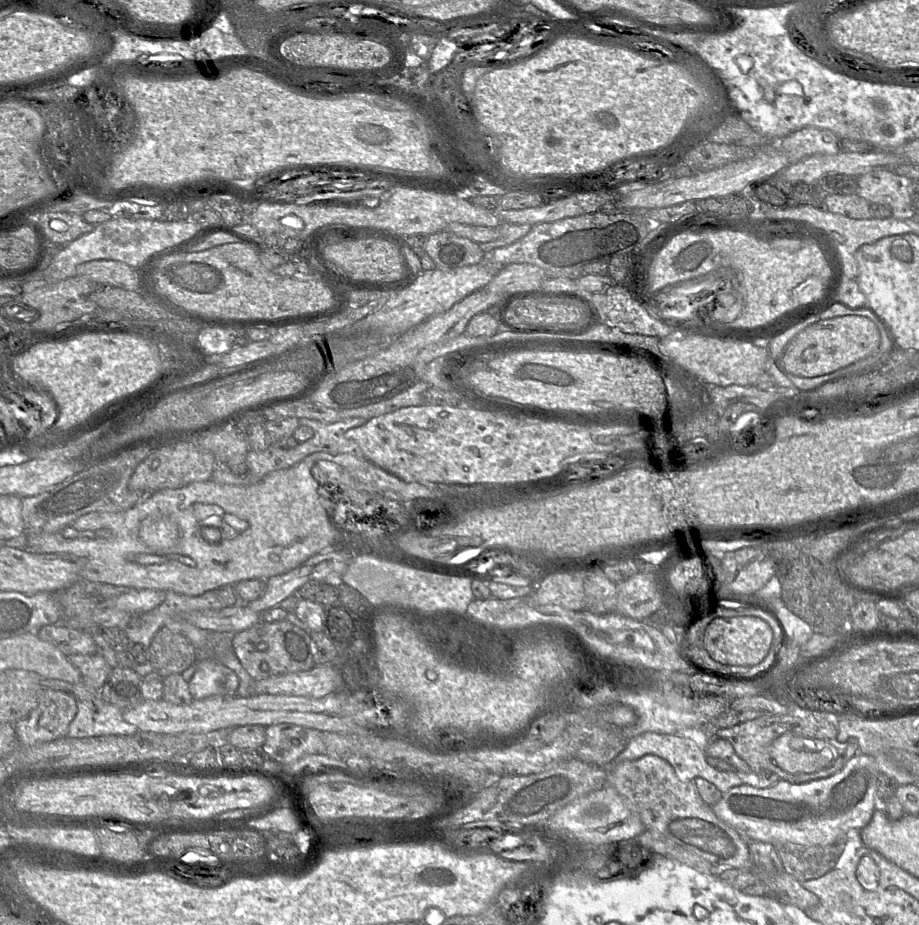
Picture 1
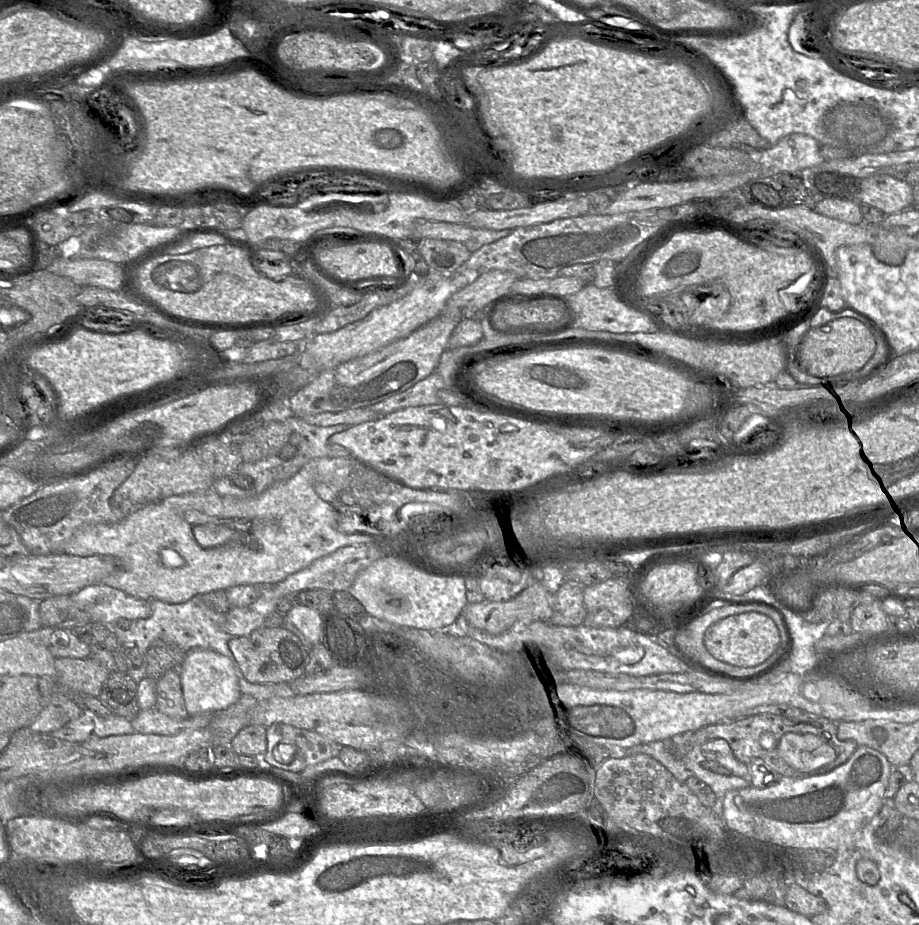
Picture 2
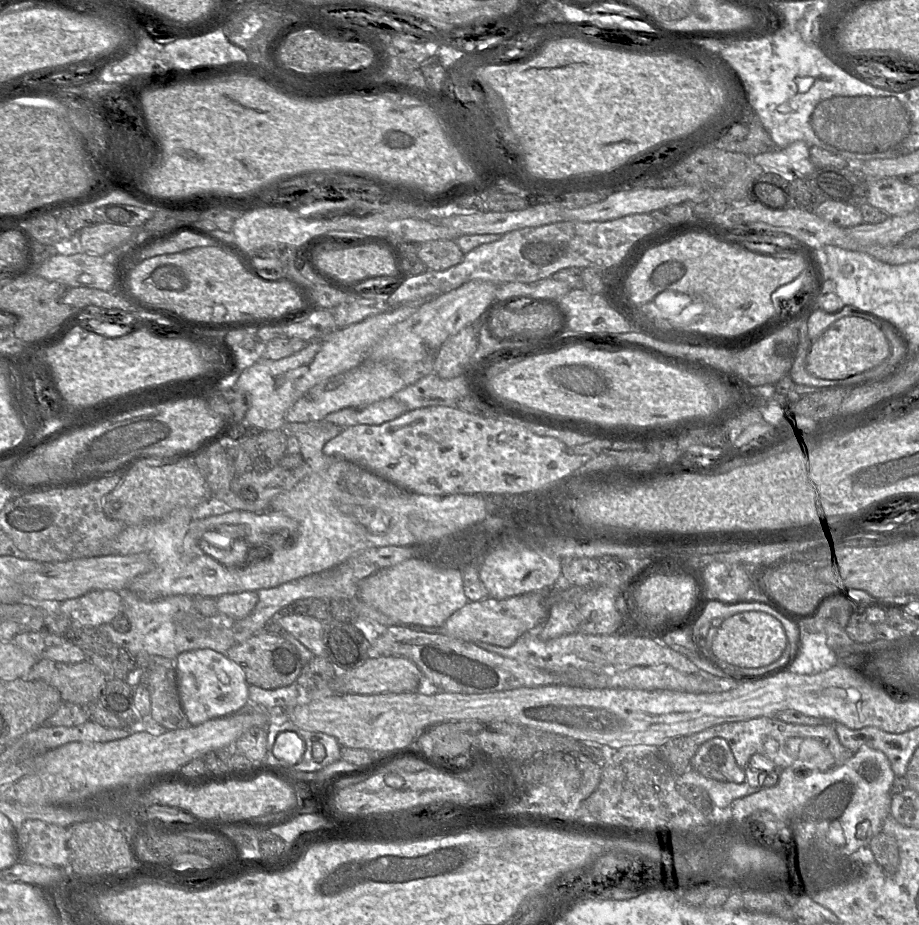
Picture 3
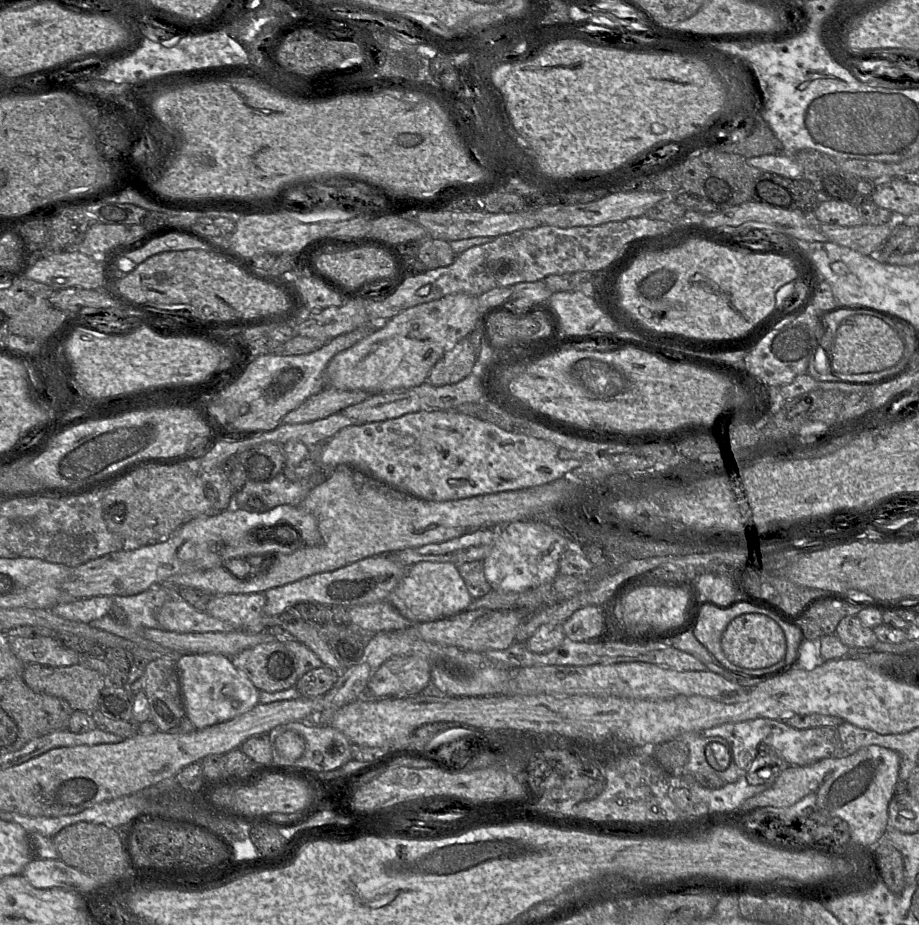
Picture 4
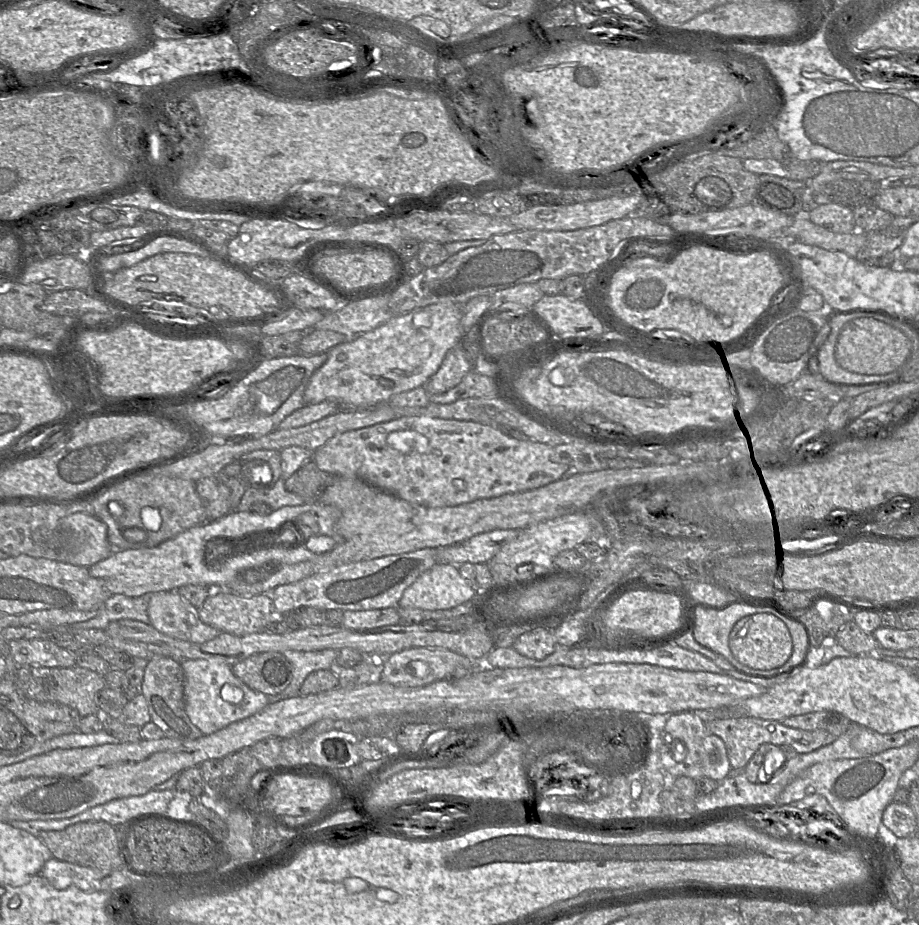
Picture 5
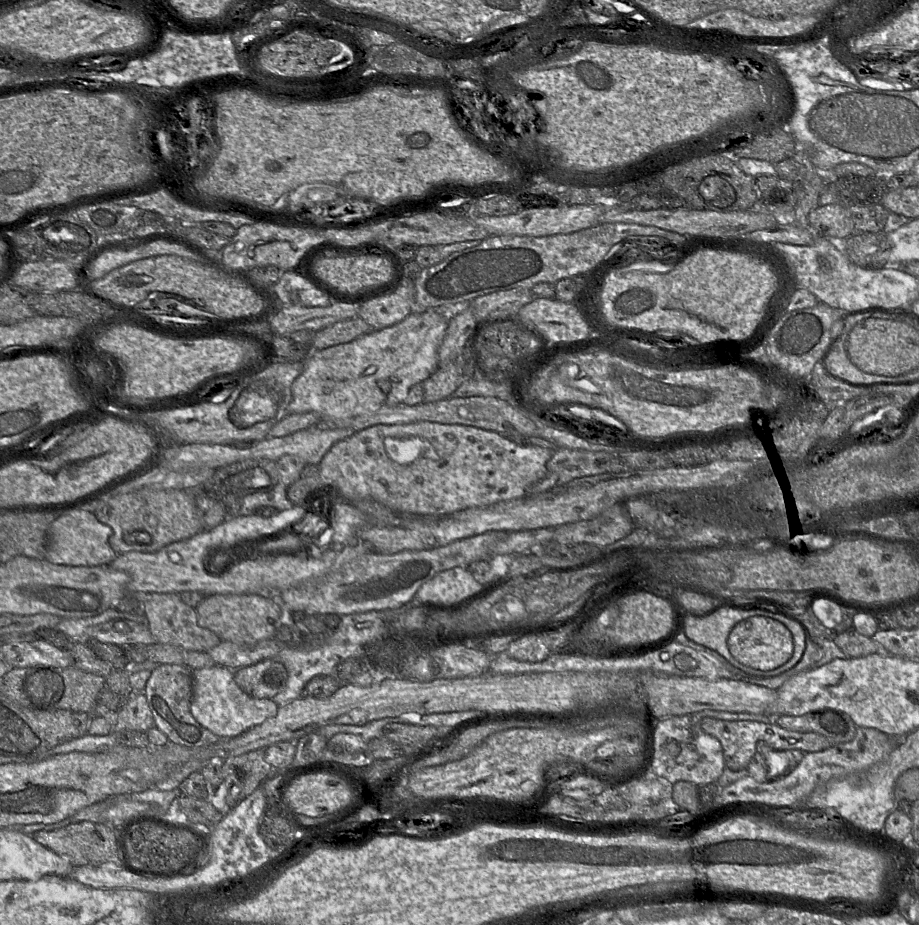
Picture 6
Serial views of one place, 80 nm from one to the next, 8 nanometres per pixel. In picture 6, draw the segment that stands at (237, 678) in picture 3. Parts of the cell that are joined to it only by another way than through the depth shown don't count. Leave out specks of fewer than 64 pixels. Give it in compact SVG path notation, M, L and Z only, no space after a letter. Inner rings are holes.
M225 666L194 670L190 712L196 721L220 738L236 737L252 727L276 716L279 706L269 698L253 698L236 684L234 672Z

